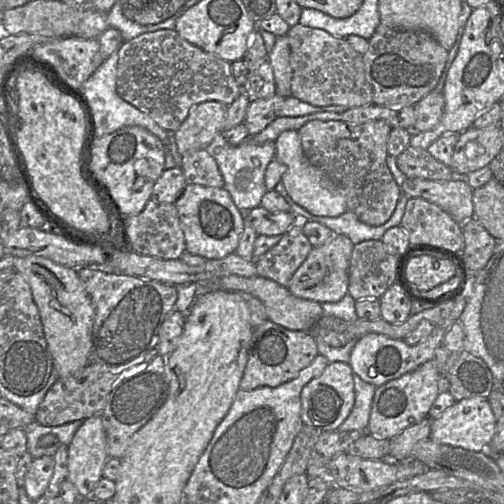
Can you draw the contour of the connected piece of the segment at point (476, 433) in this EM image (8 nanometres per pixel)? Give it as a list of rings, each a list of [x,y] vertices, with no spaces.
[[[470,397],[456,401],[437,418],[431,419],[430,438],[436,442],[479,452],[491,441],[496,427],[496,417],[484,397]]]

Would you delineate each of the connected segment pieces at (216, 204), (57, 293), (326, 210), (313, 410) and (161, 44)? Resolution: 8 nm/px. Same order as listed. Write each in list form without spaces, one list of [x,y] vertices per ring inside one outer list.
[[[187,184],[174,204],[178,211],[180,227],[184,233],[186,252],[206,259],[221,259],[235,253],[244,230],[244,213],[236,207],[226,189]]]
[[[42,256],[15,257],[14,269],[24,275],[30,285],[43,325],[47,347],[53,359],[53,368],[57,371],[58,378],[73,376],[91,362],[92,331],[95,319],[91,298],[80,281],[78,269],[65,267]]]
[[[286,130],[275,141],[275,159],[286,166],[281,181],[292,200],[310,214],[338,217],[347,211],[343,190],[323,170],[310,163],[304,154],[299,132]]]
[[[332,362],[319,377],[309,381],[301,391],[301,418],[304,425],[319,431],[337,430],[351,412],[355,402],[353,370],[348,363]]]
[[[161,29],[143,33],[124,42],[118,49],[118,54],[117,94],[167,131],[177,131],[193,106],[206,101],[231,105],[242,92],[242,88],[234,79],[230,62],[182,39],[175,30]]]

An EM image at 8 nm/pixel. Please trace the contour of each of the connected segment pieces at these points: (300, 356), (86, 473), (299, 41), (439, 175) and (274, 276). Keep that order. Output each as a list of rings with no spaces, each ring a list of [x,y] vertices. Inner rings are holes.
[[[271,320],[254,327],[247,363],[240,389],[253,390],[262,386],[278,387],[296,378],[318,355],[316,338],[311,330],[289,330]]]
[[[96,414],[86,418],[68,445],[67,458],[67,478],[77,488],[81,499],[92,498],[108,458],[107,436],[101,416]]]
[[[300,23],[289,28],[287,37],[293,97],[313,106],[339,105],[348,109],[373,103],[373,87],[365,73],[363,55],[355,51],[345,38]]]
[[[408,146],[396,157],[396,164],[407,178],[452,180],[453,170],[435,159],[427,149]]]
[[[298,221],[281,240],[264,255],[255,259],[257,275],[287,287],[313,246],[302,231]]]

